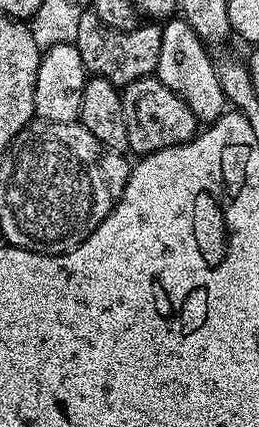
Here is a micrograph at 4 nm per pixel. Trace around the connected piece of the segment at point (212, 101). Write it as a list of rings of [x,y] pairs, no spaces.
[[[173,16],[167,19],[163,23],[163,27],[162,48],[158,52],[155,77],[160,78],[162,84],[166,84],[166,88],[170,88],[170,92],[174,92],[186,102],[190,112],[194,112],[197,123],[211,124],[215,122],[217,118],[221,118],[226,113],[226,103],[222,92],[222,84],[218,84],[213,55],[208,55],[209,47],[195,34],[190,24],[185,22],[180,16]]]

